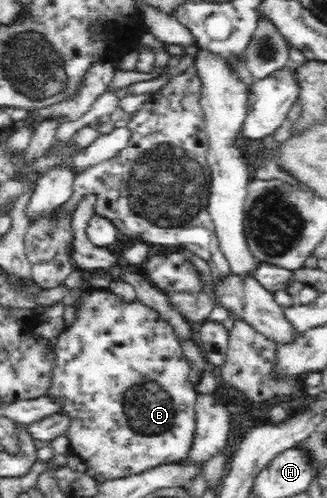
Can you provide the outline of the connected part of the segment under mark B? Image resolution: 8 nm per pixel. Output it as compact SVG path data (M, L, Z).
M61 283L48 289L42 289L41 296L36 298L35 304L34 313L38 313L39 309L43 309L44 312L45 309L51 308L51 306L55 306L55 304L61 304L61 306L65 306L65 308L75 308L73 324L67 327L64 332L55 339L55 364L52 366L49 386L47 386L45 395L51 399L55 399L55 403L59 405L58 413L70 419L70 425L65 435L68 437L71 445L72 452L70 455L77 456L77 458L85 464L83 474L87 474L87 476L91 476L93 479L95 479L96 476L101 476L107 481L123 479L134 476L135 474L142 474L156 467L178 463L178 460L182 459L191 448L196 425L196 392L190 382L187 381L190 365L186 360L180 341L175 335L171 324L168 324L166 320L157 316L157 313L151 310L145 303L138 300L127 302L127 300L119 298L117 294L113 294L106 286L101 284L93 284L89 290L79 290L79 287L69 288L69 286Z

